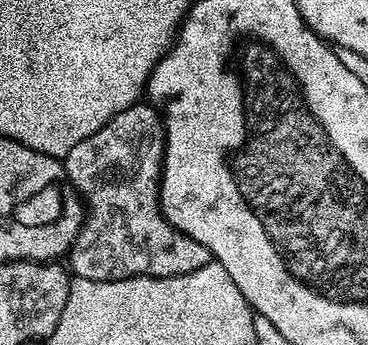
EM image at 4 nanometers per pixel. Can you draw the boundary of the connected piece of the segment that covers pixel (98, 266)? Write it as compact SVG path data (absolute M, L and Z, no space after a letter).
M151 103L131 104L110 118L102 130L82 138L62 163L86 209L84 225L66 257L73 277L125 280L131 276L177 276L202 270L210 263L206 246L170 226L160 211L164 121Z

